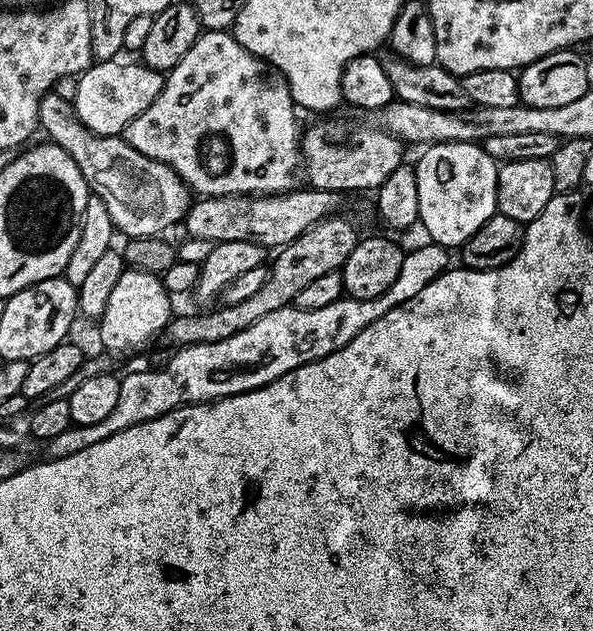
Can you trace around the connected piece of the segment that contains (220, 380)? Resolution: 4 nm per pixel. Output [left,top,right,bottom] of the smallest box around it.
[48,244,450,458]

